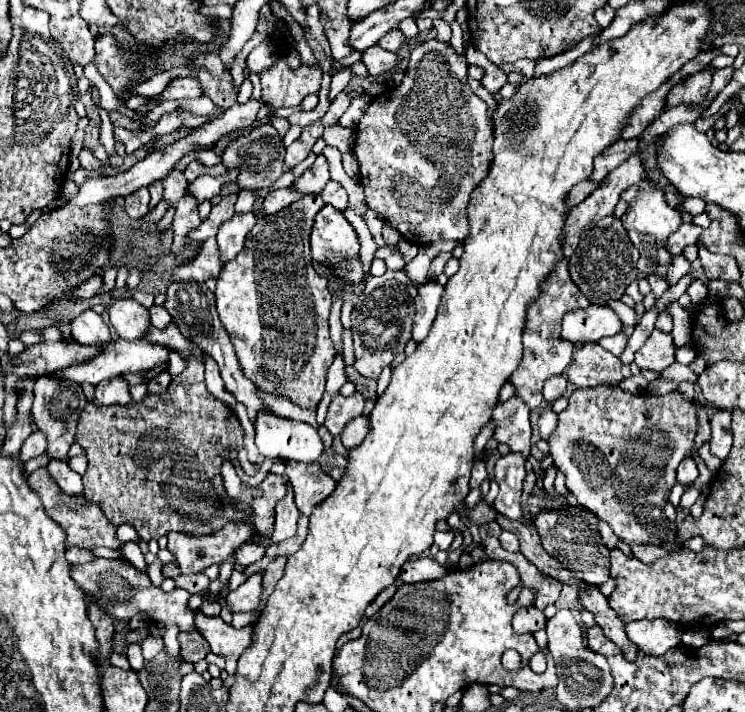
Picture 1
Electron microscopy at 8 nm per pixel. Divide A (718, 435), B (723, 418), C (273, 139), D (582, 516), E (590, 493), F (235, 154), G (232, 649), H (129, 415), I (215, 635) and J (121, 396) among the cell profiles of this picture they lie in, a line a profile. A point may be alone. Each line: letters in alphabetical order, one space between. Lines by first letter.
A B
C F
D
E
G I
H
J

